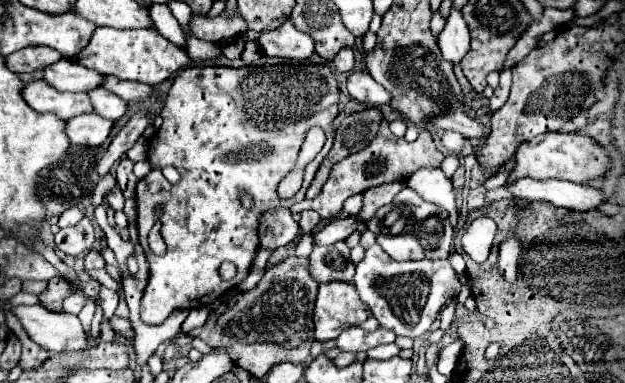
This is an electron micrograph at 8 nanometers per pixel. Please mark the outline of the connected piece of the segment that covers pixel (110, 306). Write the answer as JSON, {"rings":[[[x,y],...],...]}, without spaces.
{"rings":[[[100,288],[100,306],[104,308],[104,318],[112,318],[118,306],[118,294],[110,288]]]}

